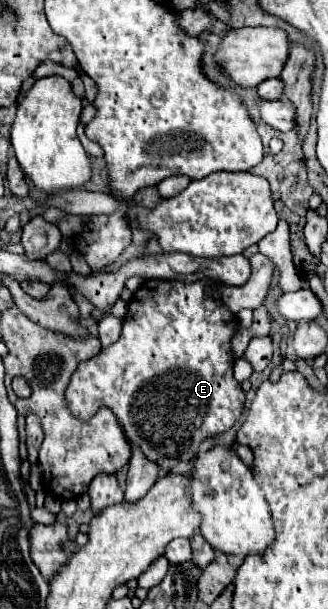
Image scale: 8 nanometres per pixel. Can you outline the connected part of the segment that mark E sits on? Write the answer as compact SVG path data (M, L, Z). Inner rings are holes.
M144 281L128 301L120 339L108 349L102 349L96 357L80 363L66 391L66 401L72 413L80 419L90 419L101 407L112 409L128 437L128 443L140 447L142 453L166 473L180 461L196 457L204 439L232 429L244 411L246 395L232 375L234 359L230 347L240 323L216 293L210 293L212 285L218 285L218 281Z

